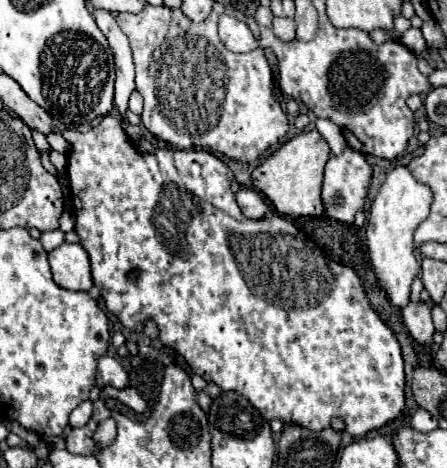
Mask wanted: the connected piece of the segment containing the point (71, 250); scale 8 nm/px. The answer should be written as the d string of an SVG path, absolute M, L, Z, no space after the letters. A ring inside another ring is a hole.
M61 244L49 252L49 264L57 286L75 292L87 292L93 286L89 256L81 244Z

